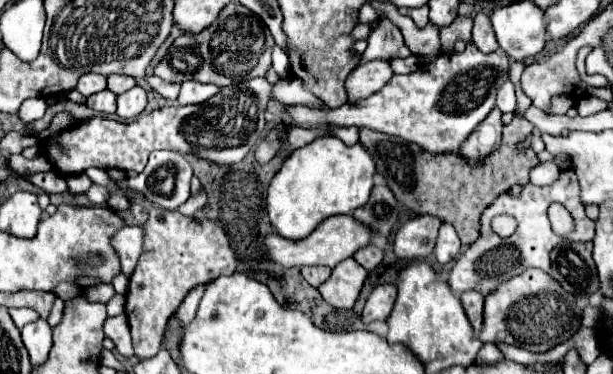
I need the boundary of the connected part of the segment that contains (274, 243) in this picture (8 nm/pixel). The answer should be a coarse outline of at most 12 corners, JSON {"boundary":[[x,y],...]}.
{"boundary":[[352,215],[322,221],[306,239],[266,237],[282,267],[336,267],[370,245]]}

